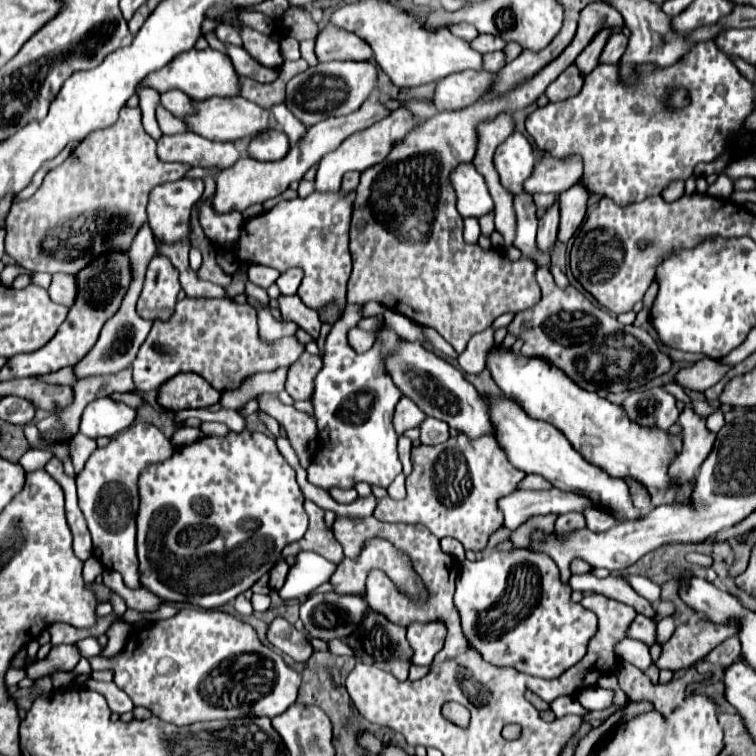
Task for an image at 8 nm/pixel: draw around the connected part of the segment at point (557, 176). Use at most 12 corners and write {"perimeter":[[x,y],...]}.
{"perimeter":[[581,155],[543,157],[529,193],[563,193],[583,177]]}

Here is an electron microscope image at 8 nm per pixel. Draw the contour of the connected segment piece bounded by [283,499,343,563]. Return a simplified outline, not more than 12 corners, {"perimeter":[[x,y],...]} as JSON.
{"perimeter":[[307,499],[309,529],[283,549],[283,557],[315,551],[333,563],[343,549],[323,523],[323,509]]}

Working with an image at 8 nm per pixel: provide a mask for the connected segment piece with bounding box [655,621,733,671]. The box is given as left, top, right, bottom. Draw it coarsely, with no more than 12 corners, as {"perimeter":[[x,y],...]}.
{"perimeter":[[713,623],[677,625],[655,661],[687,669],[733,637]]}

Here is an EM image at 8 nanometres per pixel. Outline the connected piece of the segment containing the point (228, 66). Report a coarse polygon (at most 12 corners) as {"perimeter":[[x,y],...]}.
{"perimeter":[[189,49],[141,85],[193,101],[235,97],[231,59]]}

